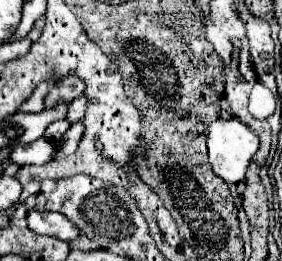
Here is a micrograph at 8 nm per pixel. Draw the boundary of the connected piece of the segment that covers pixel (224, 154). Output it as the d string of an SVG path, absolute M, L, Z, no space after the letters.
M236 117L230 121L218 119L208 129L208 157L214 173L226 183L244 181L246 169L258 147L258 135Z

